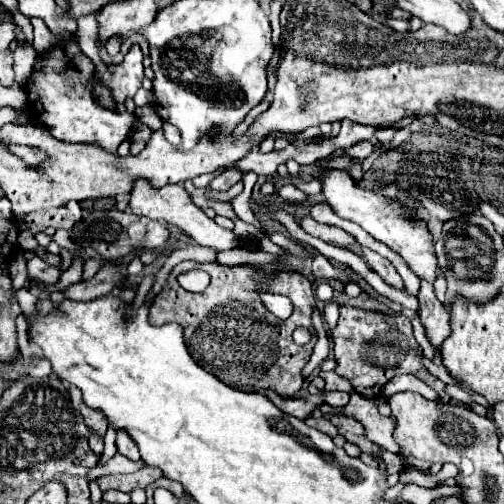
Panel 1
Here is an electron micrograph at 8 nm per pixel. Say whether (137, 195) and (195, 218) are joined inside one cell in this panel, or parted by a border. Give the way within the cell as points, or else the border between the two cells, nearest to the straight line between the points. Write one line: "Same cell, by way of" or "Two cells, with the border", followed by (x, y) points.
Same cell, by way of (165, 210)

